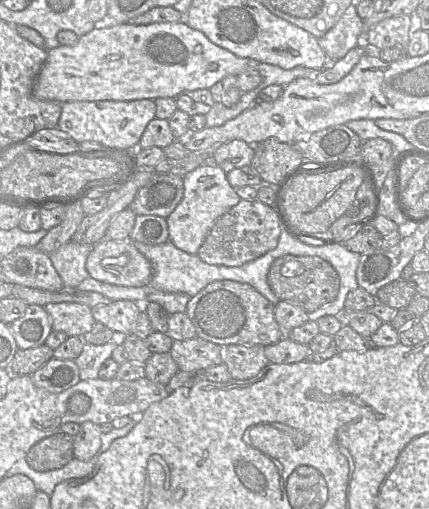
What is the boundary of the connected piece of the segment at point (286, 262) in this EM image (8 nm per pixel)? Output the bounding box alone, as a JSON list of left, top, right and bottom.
[268,256,340,313]

